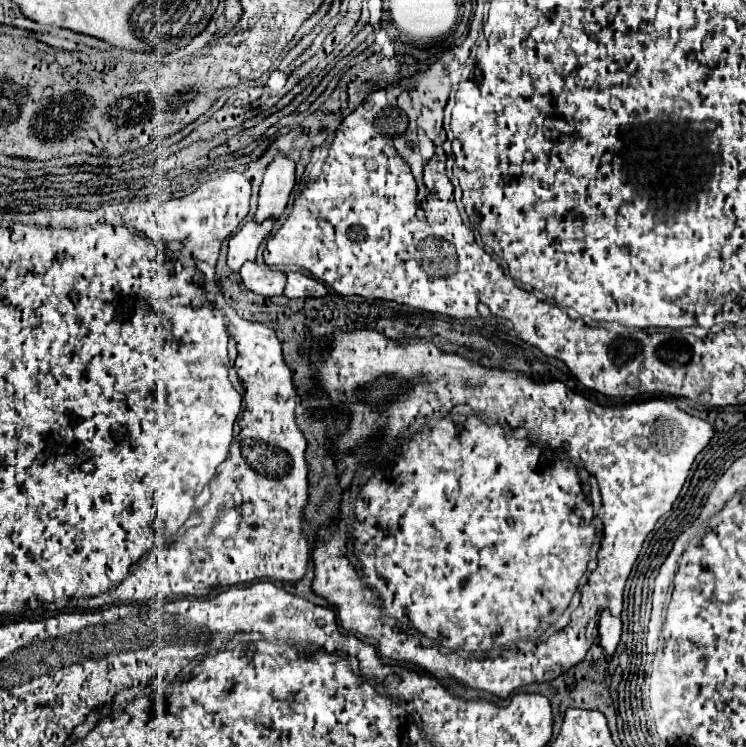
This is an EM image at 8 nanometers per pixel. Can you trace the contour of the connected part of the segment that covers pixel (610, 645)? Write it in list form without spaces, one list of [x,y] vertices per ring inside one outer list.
[[[604,611],[600,617],[600,639],[602,639],[602,647],[606,649],[606,653],[614,655],[616,645],[620,641],[620,631],[622,631],[622,621],[620,617]]]

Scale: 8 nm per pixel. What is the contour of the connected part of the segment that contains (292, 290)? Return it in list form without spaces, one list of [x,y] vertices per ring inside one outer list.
[[[294,271],[288,273],[288,283],[286,283],[286,289],[284,289],[286,297],[290,297],[290,299],[298,299],[298,297],[324,297],[326,293],[328,291],[326,291],[326,287],[320,281],[308,277],[304,273],[298,273],[298,271],[296,273]]]

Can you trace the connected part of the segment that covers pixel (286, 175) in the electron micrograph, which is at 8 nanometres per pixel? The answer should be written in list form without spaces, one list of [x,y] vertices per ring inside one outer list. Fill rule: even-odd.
[[[276,155],[272,159],[272,163],[266,167],[260,185],[256,221],[264,221],[268,217],[276,217],[276,219],[280,217],[296,185],[294,173],[296,173],[296,163],[288,155]]]

